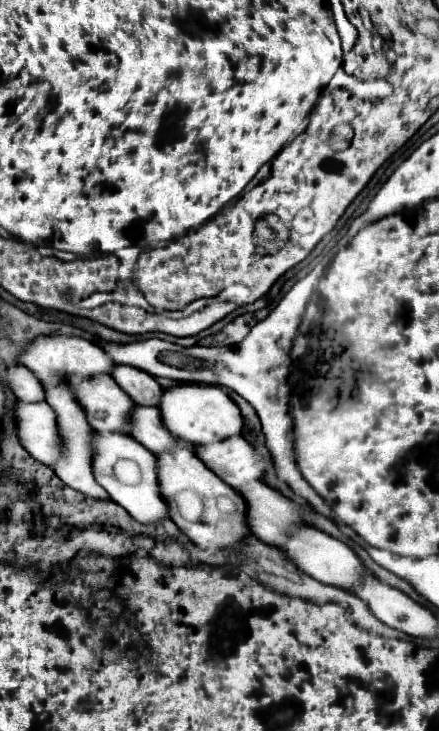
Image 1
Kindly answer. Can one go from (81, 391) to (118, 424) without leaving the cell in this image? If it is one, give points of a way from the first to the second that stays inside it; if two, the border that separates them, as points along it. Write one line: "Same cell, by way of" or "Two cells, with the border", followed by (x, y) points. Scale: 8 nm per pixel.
Same cell, by way of (116, 415)

